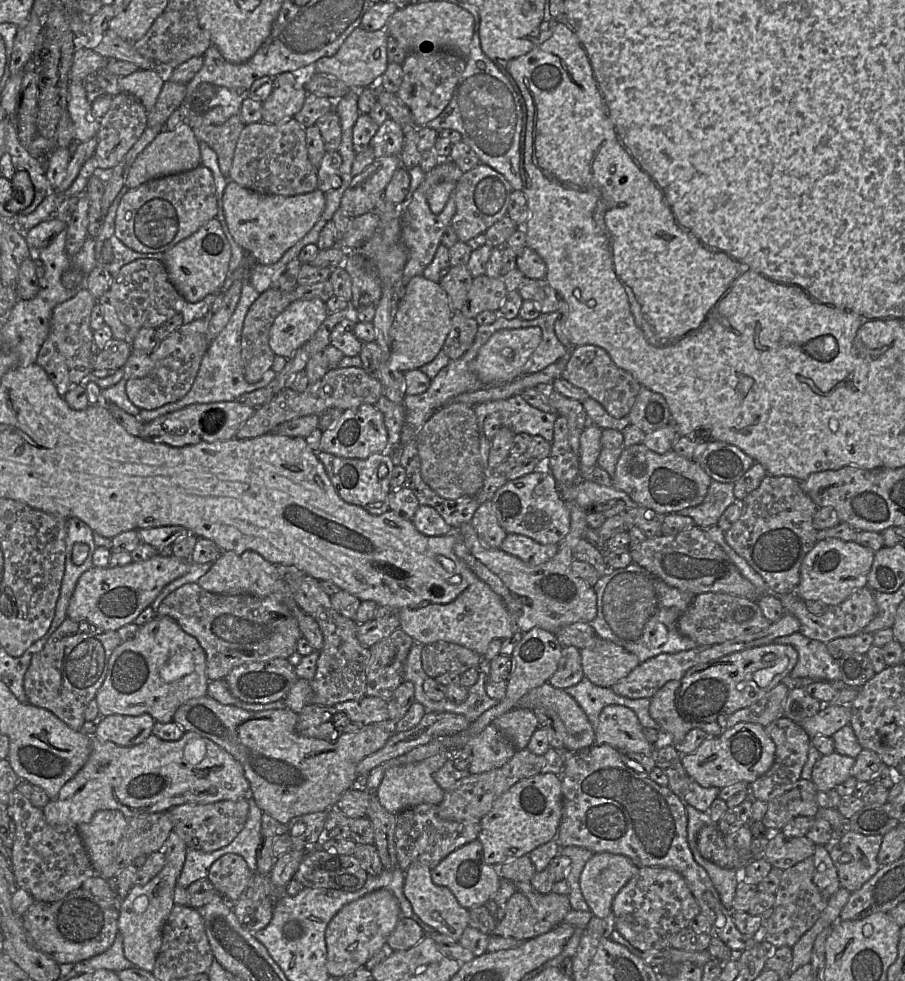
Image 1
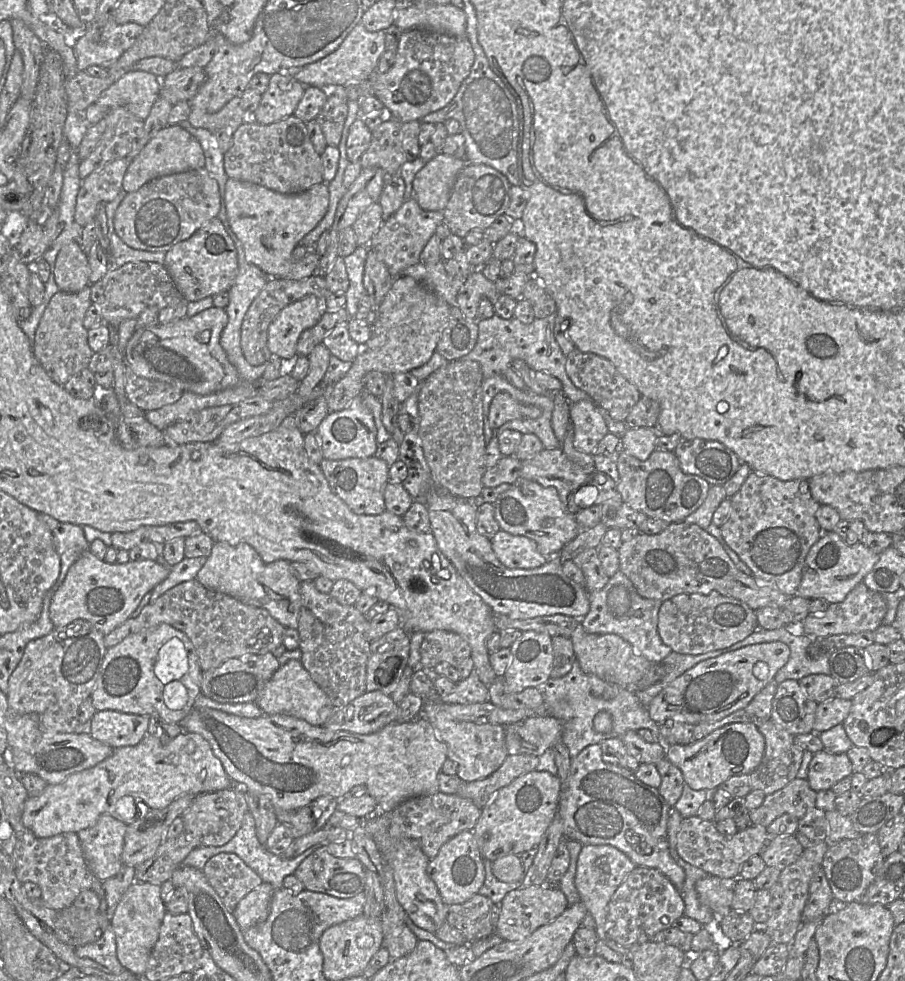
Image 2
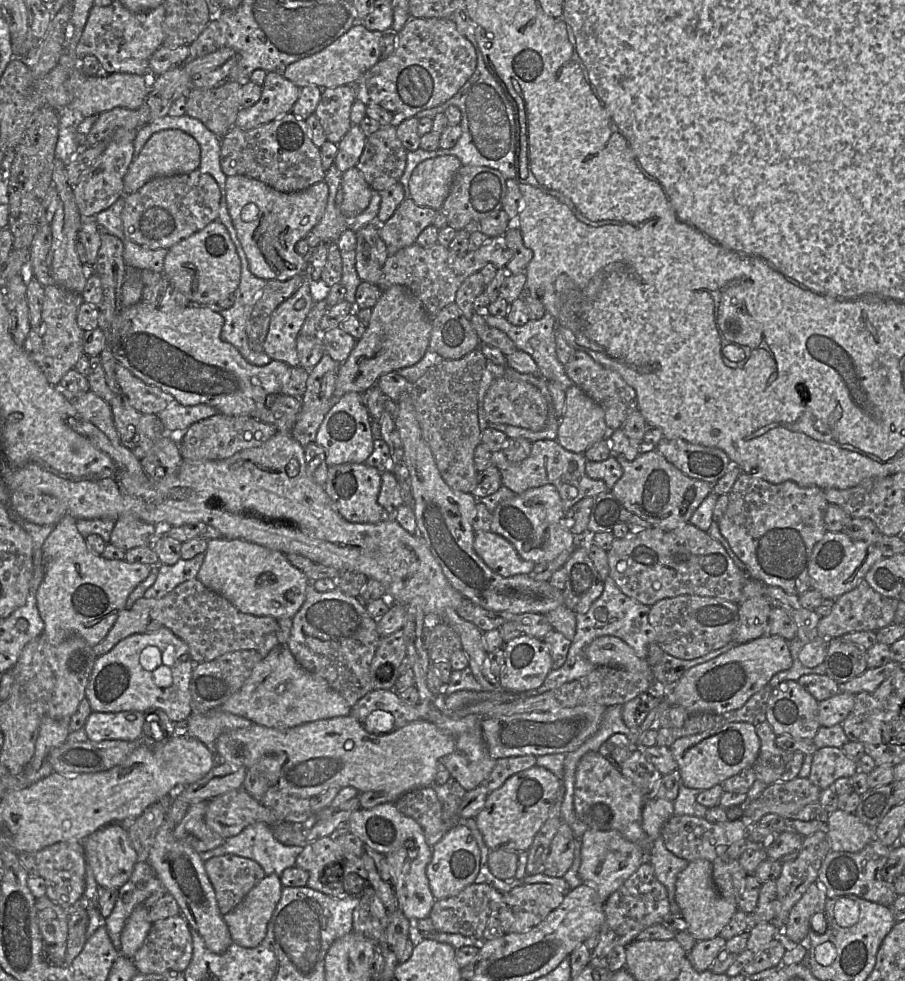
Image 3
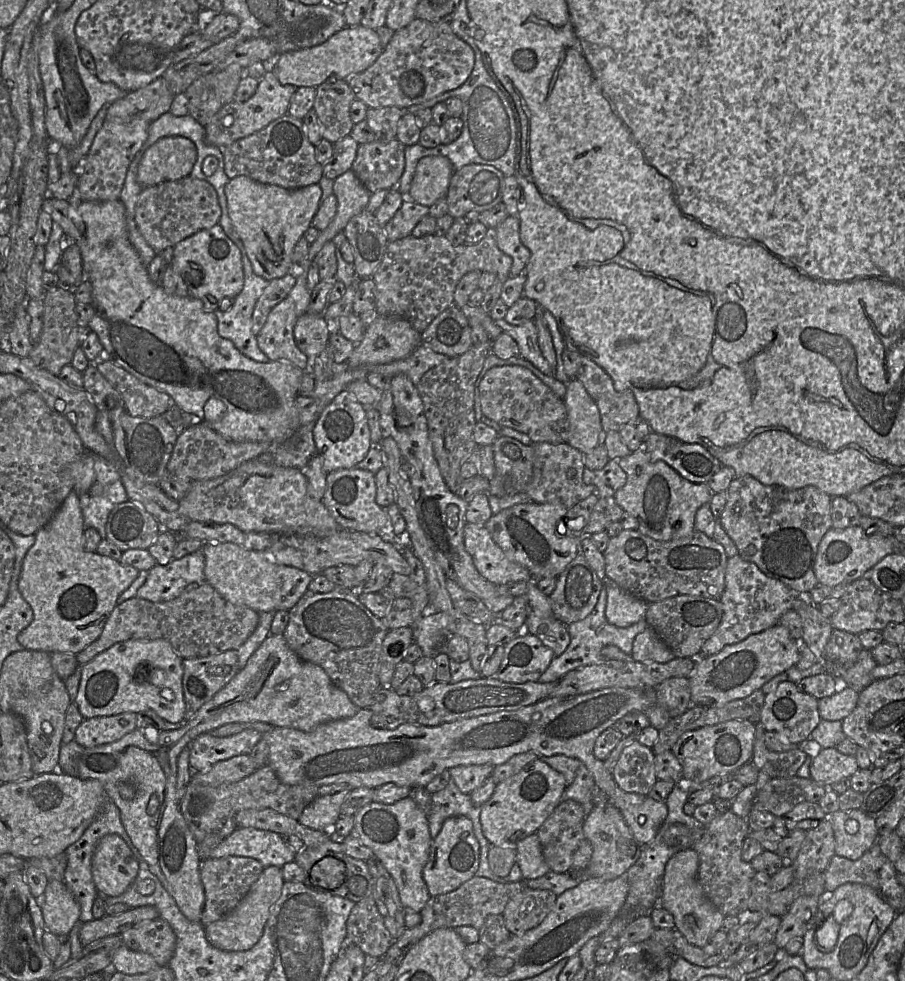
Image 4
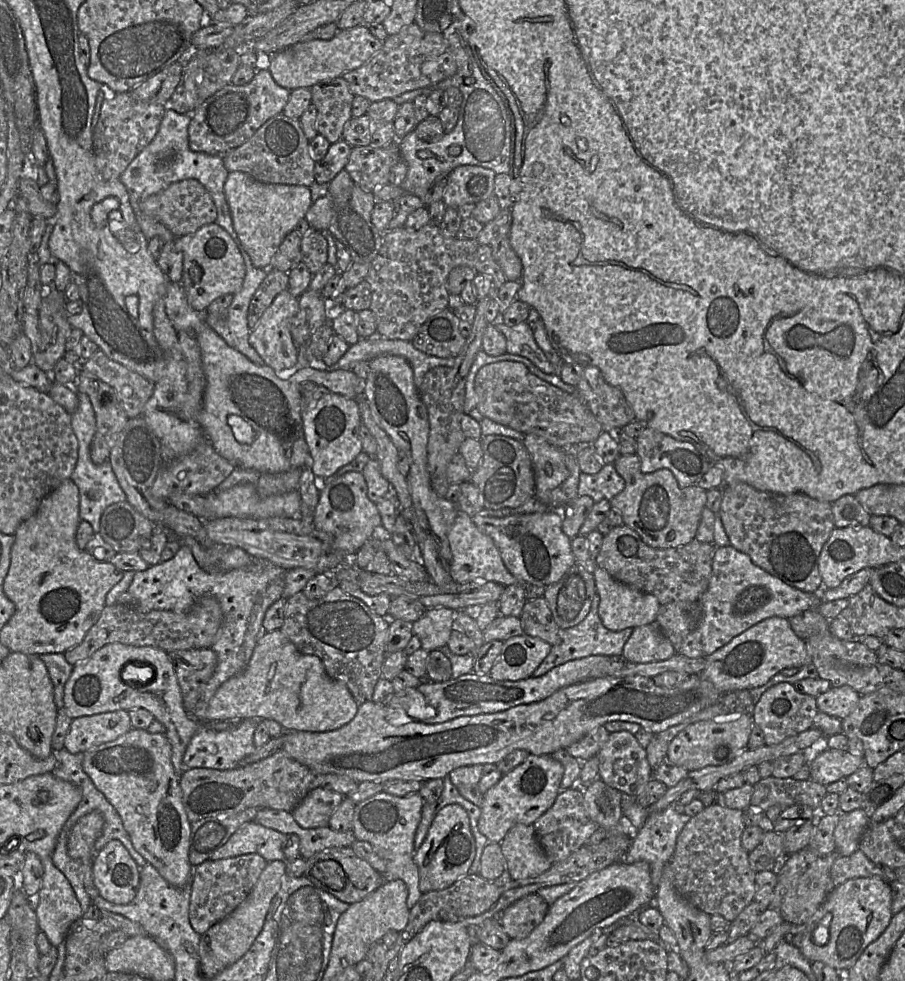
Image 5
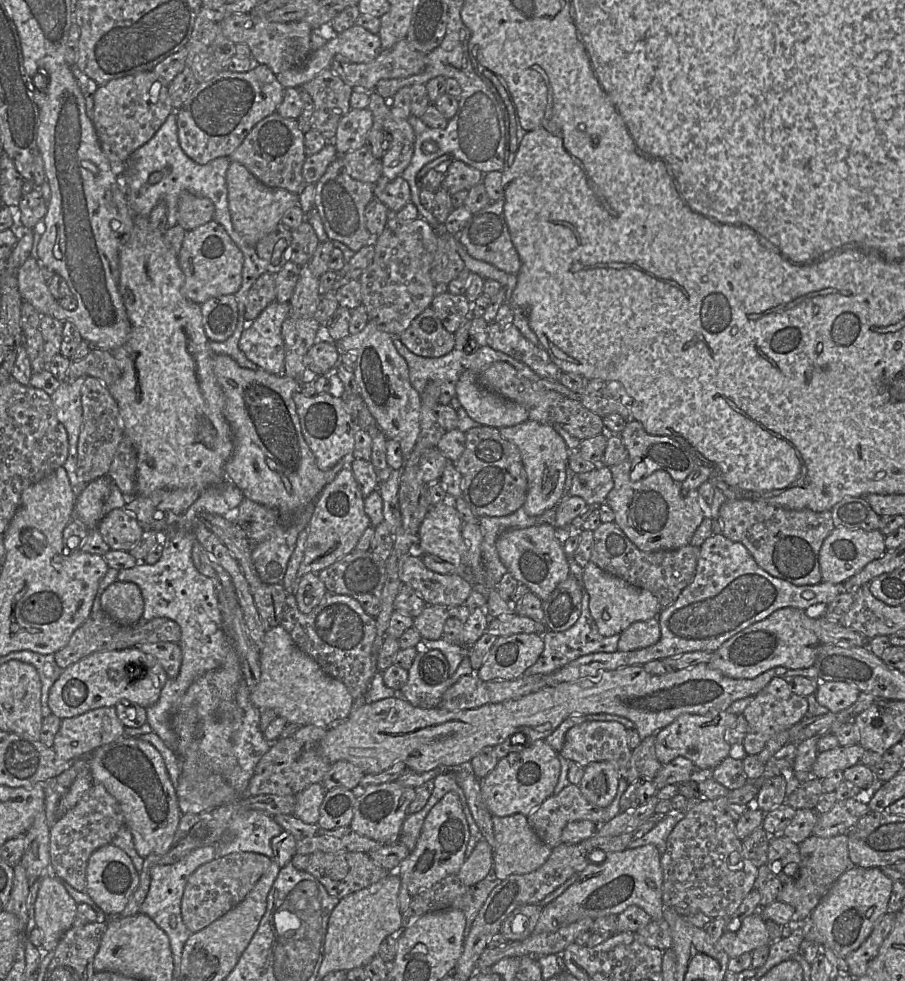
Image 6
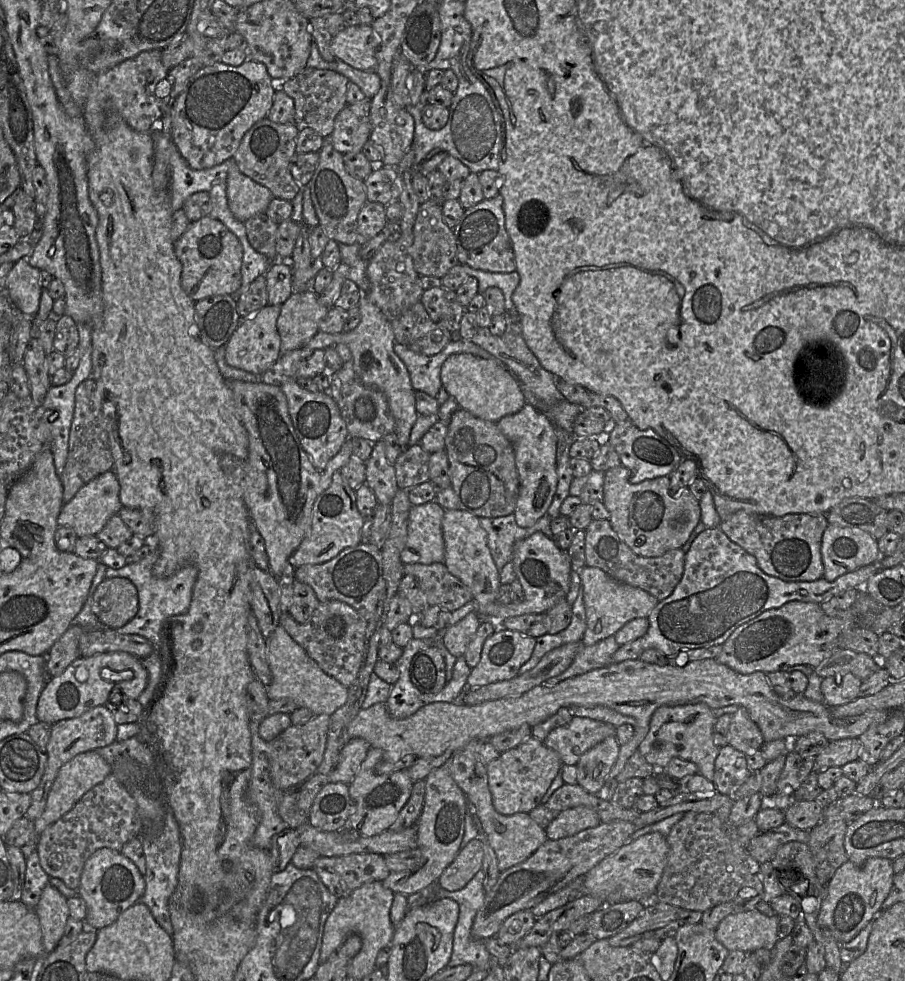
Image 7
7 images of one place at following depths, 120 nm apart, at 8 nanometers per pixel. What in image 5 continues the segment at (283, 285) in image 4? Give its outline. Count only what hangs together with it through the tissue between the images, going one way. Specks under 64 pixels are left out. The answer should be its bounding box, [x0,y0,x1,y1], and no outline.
[248,269,288,330]

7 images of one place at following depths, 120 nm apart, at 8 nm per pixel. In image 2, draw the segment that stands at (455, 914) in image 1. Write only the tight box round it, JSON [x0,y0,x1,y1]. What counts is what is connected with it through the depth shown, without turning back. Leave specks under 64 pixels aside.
[384,837,448,932]

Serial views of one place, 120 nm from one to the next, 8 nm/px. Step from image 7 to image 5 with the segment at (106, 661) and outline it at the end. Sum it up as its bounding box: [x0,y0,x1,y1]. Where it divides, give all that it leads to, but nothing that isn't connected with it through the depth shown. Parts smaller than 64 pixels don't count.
[64,643,238,775]

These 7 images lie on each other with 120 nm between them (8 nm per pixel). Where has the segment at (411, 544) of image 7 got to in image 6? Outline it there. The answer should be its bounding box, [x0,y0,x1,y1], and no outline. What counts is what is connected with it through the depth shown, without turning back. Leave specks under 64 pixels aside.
[409,493,464,575]

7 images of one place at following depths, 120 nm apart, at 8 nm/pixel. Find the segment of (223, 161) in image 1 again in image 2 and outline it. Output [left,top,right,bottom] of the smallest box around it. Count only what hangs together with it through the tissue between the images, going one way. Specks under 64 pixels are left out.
[187,97,247,153]

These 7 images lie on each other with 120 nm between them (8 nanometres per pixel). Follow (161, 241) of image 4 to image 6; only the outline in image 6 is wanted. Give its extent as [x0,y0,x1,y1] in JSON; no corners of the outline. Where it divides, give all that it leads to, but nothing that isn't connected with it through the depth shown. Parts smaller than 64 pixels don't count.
[177,191,214,231]

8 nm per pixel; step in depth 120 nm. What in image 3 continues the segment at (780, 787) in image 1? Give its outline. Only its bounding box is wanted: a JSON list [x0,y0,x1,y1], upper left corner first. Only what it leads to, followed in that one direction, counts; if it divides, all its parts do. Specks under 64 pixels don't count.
[752,721,805,785]

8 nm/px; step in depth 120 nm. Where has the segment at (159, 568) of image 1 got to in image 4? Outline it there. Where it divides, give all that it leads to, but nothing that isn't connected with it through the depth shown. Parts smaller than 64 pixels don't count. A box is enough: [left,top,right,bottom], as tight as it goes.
[17,490,139,654]

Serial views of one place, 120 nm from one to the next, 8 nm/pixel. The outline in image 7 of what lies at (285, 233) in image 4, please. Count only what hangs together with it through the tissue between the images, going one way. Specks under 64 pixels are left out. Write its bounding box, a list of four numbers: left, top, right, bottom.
[227,161,274,223]

